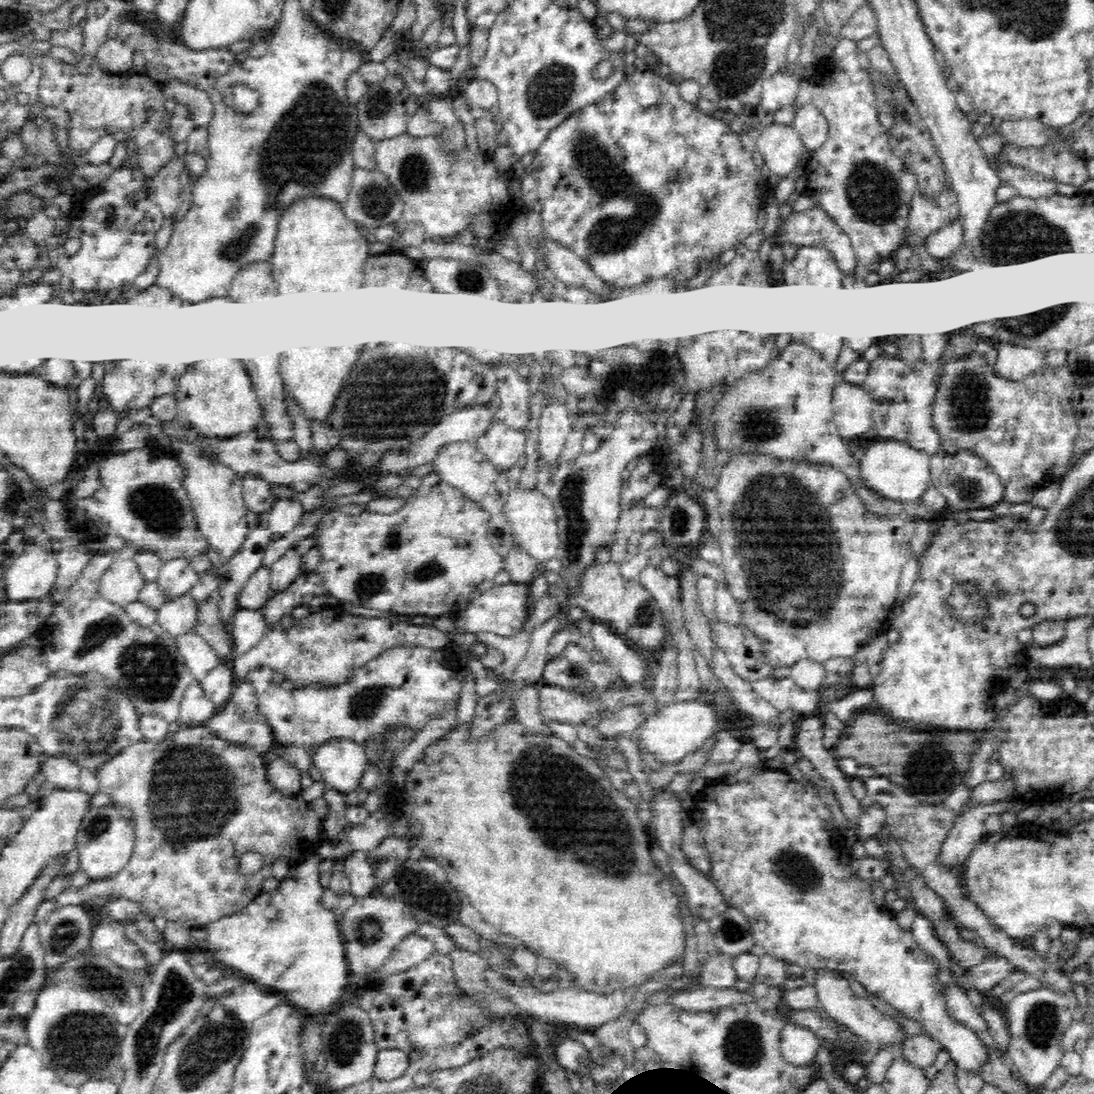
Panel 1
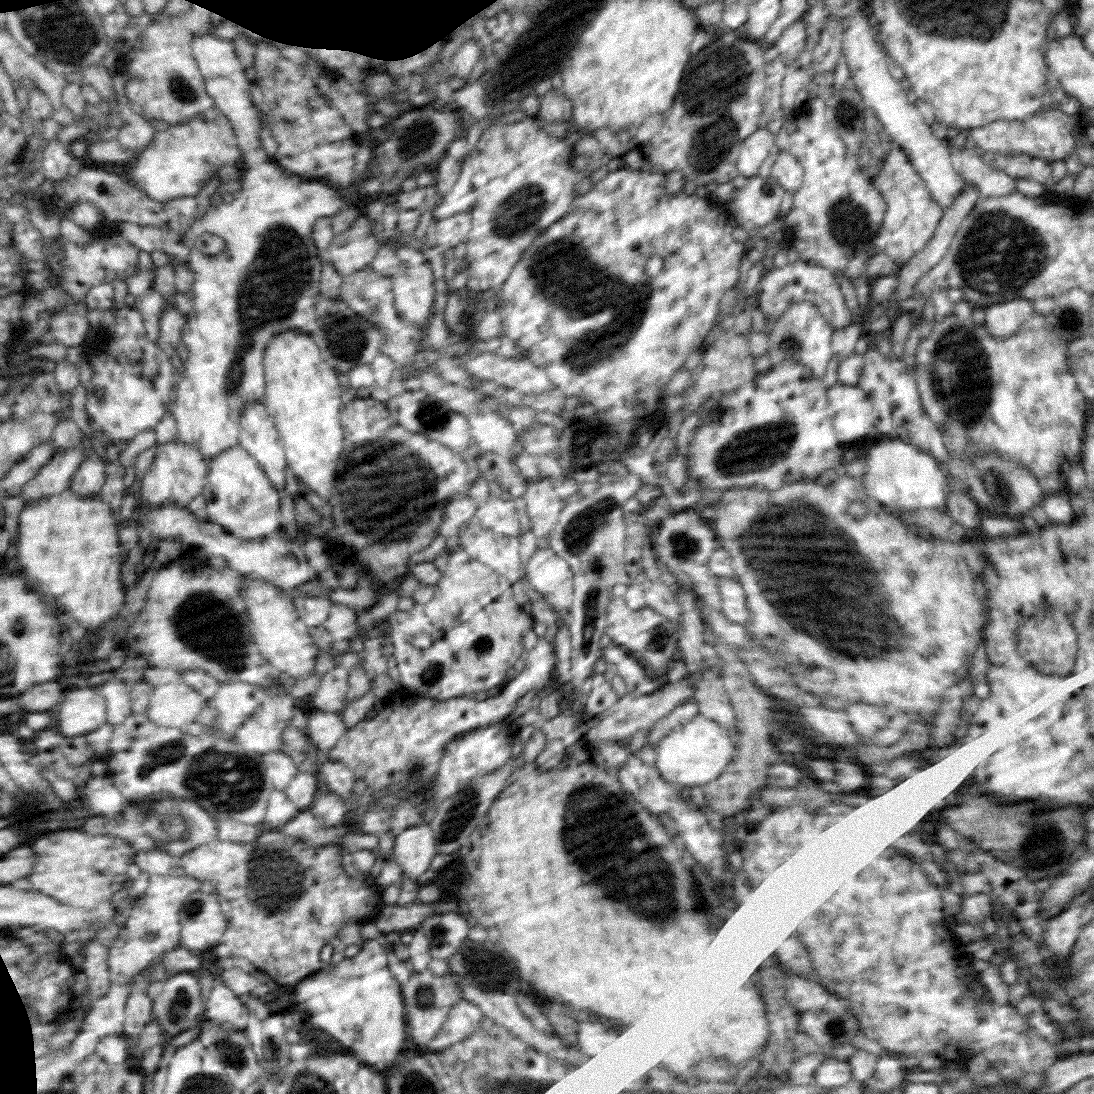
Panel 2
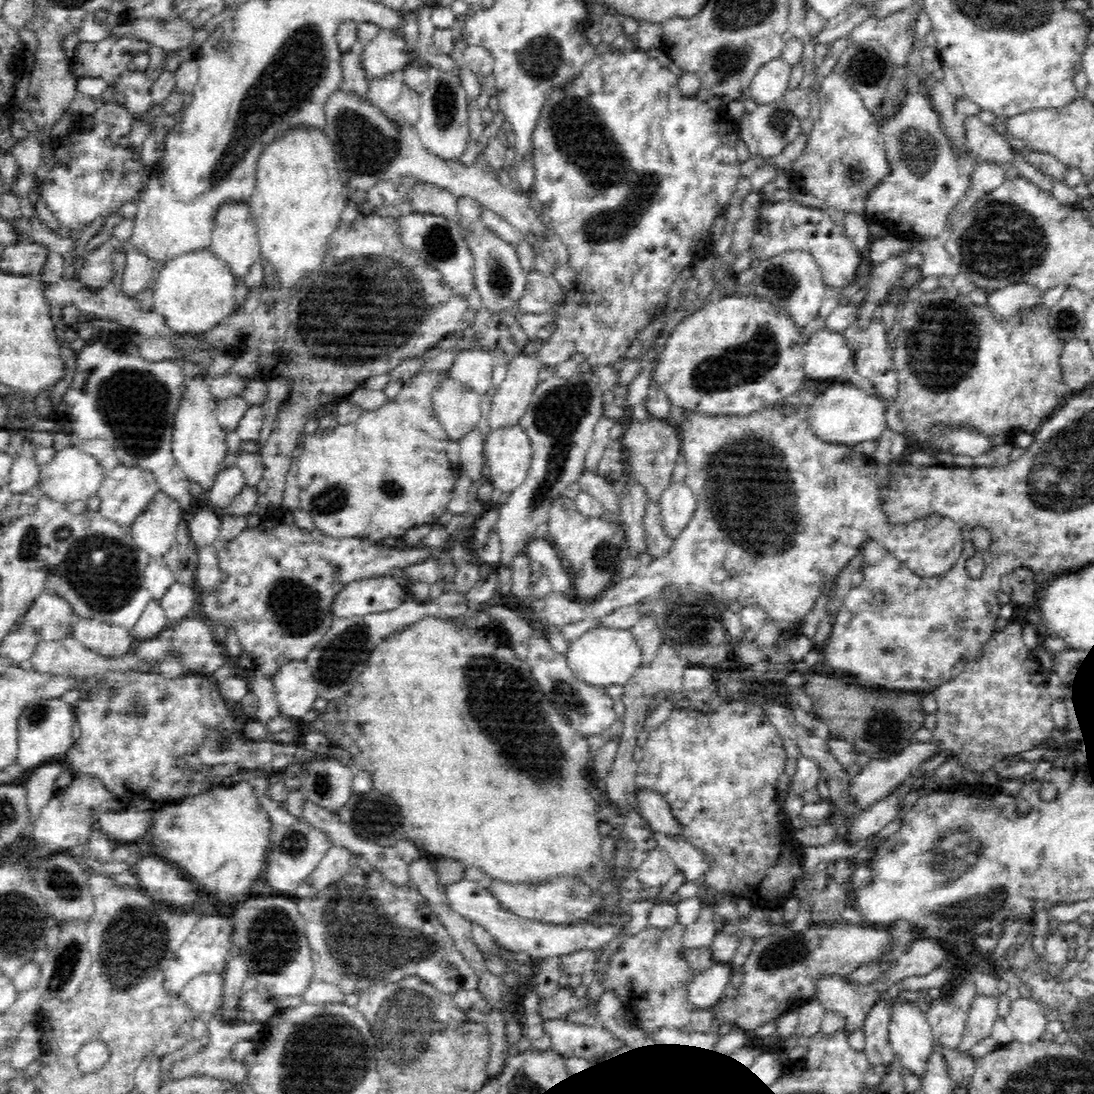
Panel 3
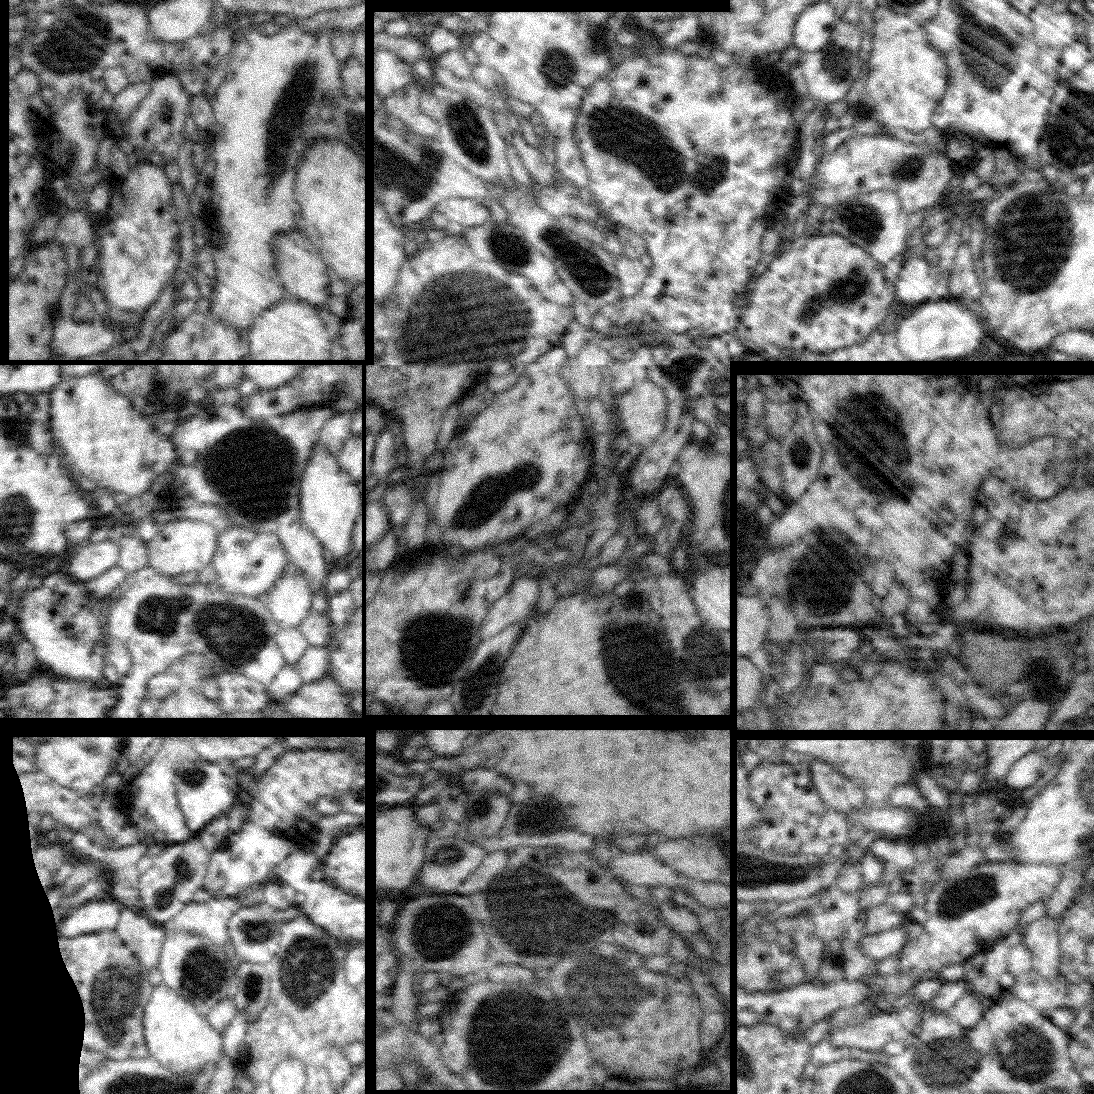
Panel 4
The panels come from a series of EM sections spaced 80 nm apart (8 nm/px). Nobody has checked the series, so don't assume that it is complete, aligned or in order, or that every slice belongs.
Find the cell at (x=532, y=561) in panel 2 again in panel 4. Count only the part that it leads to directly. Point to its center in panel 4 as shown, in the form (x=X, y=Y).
(x=641, y=408)

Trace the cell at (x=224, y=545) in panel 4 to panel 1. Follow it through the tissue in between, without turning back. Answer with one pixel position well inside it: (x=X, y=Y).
(x=177, y=576)

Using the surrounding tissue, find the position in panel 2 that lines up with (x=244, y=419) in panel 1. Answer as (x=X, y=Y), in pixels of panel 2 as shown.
(x=269, y=520)

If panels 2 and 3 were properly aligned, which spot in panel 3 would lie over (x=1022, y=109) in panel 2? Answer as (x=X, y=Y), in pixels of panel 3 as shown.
(x=1053, y=110)

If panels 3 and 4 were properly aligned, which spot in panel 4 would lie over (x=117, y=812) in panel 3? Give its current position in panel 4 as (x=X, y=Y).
(x=283, y=857)

